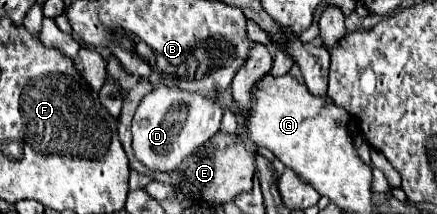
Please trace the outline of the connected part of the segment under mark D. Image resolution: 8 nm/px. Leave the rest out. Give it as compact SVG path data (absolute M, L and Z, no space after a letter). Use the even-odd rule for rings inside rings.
M156 87L138 105L132 119L134 157L150 171L174 171L184 157L192 155L220 131L222 107L208 97L170 87Z

